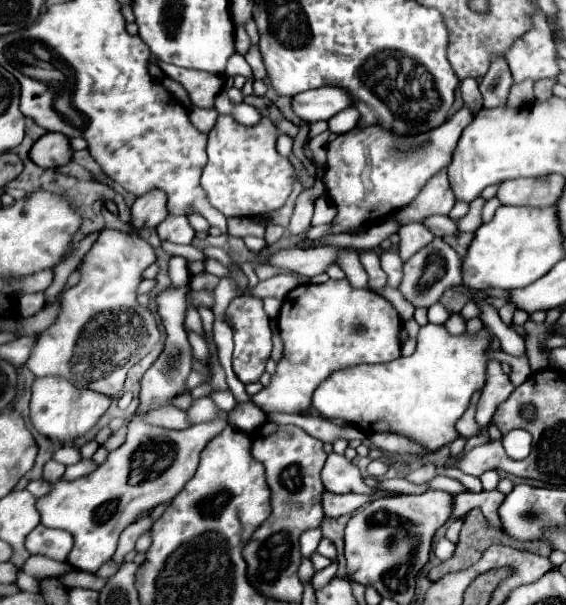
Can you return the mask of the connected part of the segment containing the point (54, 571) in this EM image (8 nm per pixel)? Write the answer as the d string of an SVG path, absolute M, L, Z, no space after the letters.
M31 555L21 569L39 581L49 579L49 577L63 577L75 571L69 563L59 563L59 561L41 557L41 555Z

